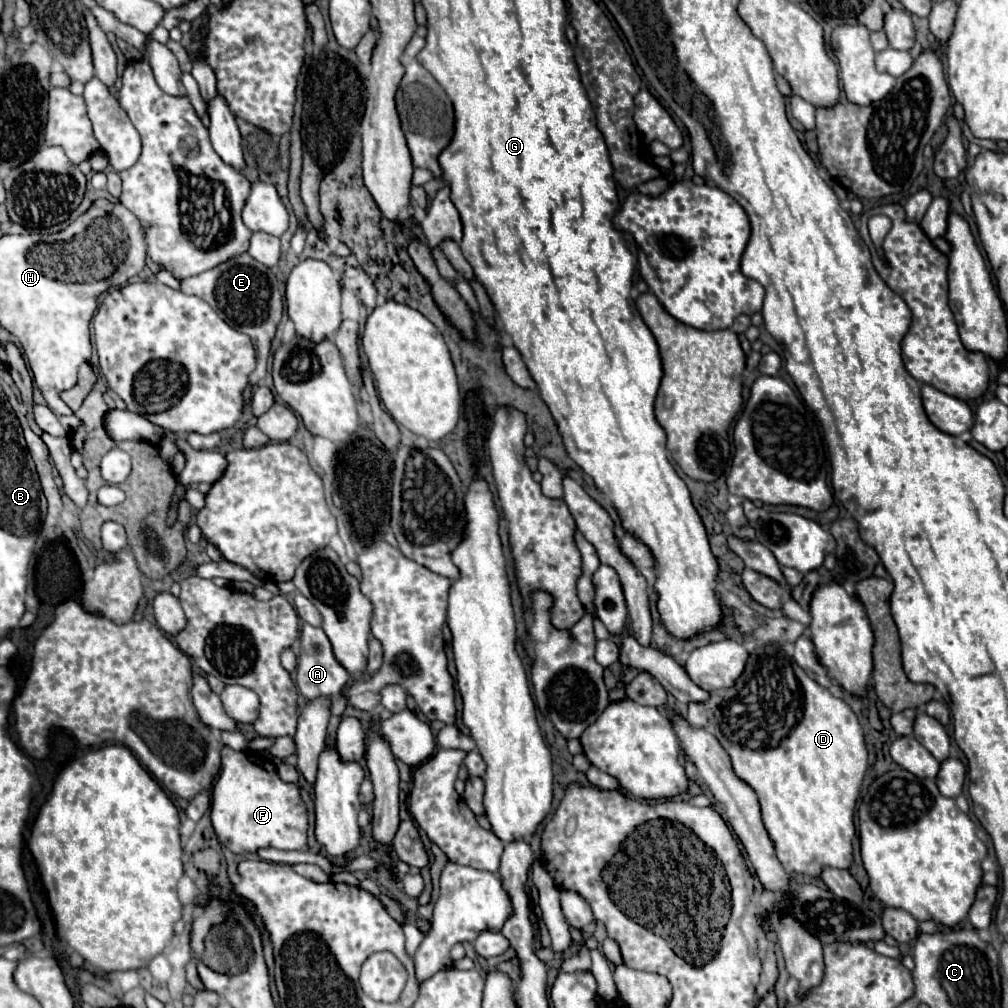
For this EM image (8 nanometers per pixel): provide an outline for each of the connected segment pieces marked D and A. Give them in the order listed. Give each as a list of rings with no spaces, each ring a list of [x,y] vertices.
[[[759,646],[751,652],[737,684],[723,692],[723,702],[709,730],[727,750],[735,774],[755,790],[775,854],[789,874],[821,878],[821,870],[827,866],[851,868],[855,838],[853,812],[867,772],[867,748],[855,714],[841,698],[831,696],[827,688],[811,680],[781,648]]]
[[[303,624],[303,628],[301,628],[301,654],[297,658],[297,686],[299,686],[301,694],[307,700],[333,698],[333,696],[339,696],[345,690],[349,680],[351,680],[351,674],[333,656],[331,642],[329,642],[327,634],[323,632],[323,628]]]

